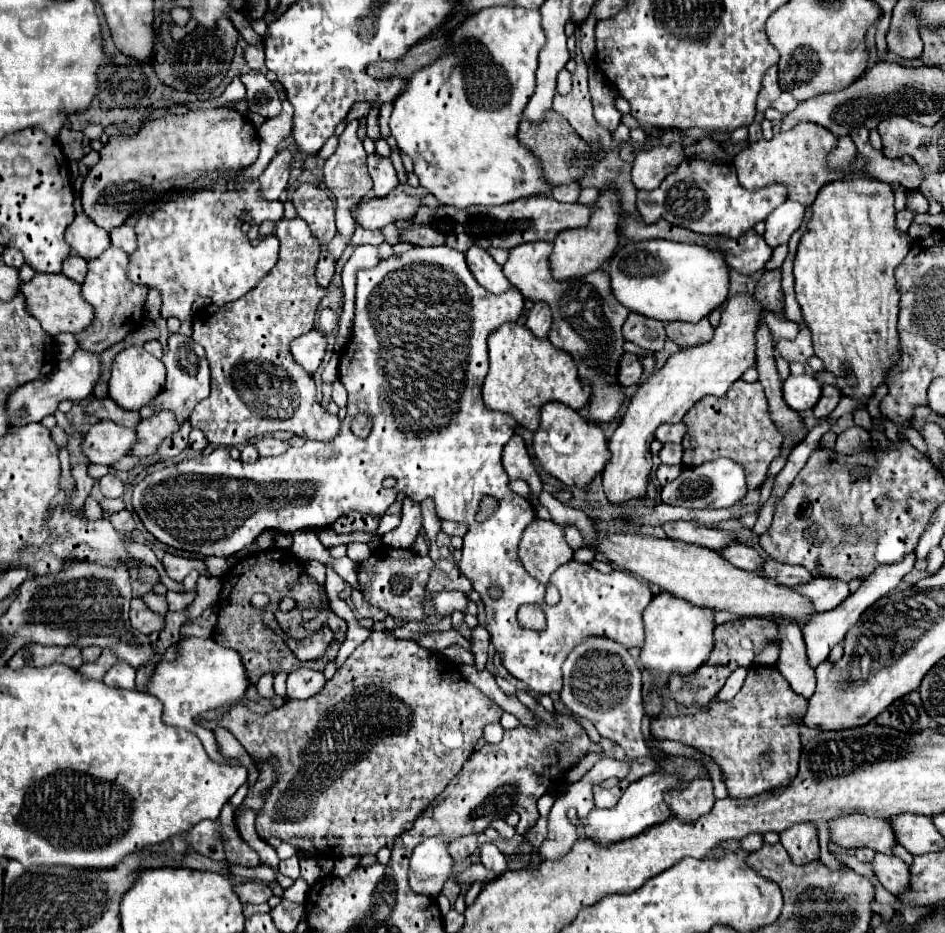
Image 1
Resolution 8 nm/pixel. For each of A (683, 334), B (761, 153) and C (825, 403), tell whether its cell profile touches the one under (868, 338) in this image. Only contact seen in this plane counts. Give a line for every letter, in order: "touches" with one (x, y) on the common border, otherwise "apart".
A: apart
B: touches (823, 186)
C: touches (838, 390)

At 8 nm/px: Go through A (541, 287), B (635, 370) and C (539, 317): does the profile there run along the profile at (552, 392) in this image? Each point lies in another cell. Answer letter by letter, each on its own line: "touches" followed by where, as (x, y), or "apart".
A: touches (570, 356)
B: apart
C: touches (534, 334)

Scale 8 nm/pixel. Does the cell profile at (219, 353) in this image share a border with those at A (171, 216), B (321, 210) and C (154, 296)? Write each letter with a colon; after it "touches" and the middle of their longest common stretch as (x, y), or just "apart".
A: touches (258, 281)
B: touches (310, 231)
C: apart

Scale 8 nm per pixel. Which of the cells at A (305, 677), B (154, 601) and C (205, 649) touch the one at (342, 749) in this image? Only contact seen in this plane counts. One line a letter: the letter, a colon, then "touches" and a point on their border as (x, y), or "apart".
A: touches (309, 696)
B: apart
C: touches (206, 728)

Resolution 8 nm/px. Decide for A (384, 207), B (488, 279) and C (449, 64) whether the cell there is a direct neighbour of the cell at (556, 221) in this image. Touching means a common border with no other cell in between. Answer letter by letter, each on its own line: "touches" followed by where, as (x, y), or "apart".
A: touches (416, 212)
B: touches (476, 246)
C: touches (495, 204)

